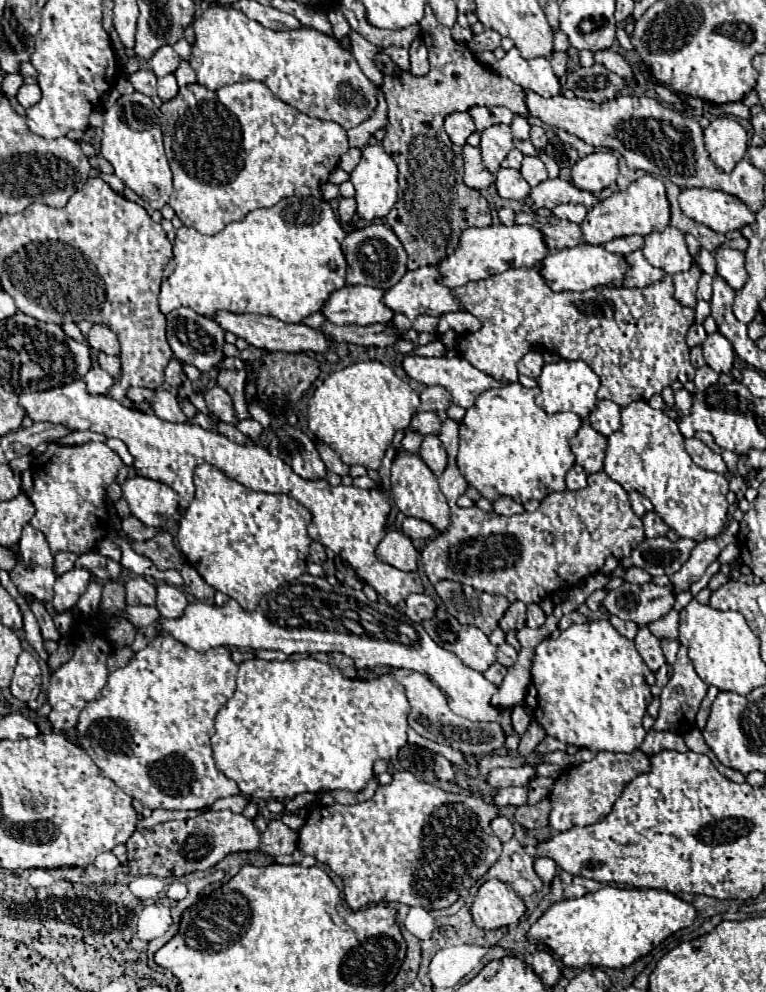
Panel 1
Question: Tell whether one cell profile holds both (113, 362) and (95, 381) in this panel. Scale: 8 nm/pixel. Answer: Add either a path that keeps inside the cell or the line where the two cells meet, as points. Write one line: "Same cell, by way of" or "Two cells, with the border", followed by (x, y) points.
Two cells, with the border (95, 362), (102, 369), (104, 369), (106, 373), (109, 373), (115, 380)

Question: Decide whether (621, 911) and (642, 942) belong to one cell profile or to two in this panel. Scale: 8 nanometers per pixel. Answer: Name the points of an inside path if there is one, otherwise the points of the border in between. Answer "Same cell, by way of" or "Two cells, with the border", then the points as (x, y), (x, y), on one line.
Same cell, by way of (631, 944)

